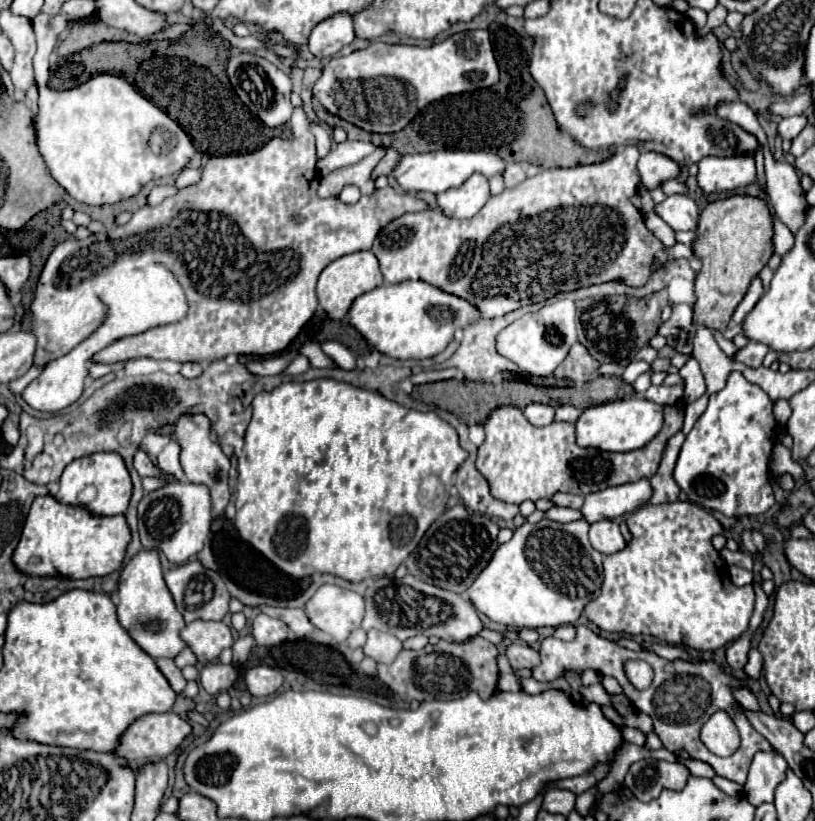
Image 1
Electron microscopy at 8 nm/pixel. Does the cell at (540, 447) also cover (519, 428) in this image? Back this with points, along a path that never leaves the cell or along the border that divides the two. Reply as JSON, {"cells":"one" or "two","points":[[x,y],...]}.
{"cells":"one","points":[[529,437]]}

